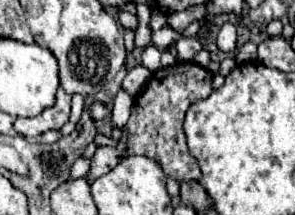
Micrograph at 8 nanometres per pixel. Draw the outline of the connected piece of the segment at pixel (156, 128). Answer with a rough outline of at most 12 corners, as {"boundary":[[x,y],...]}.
{"boundary":[[196,63],[156,71],[134,99],[128,155],[200,179],[184,115],[212,93]]}

